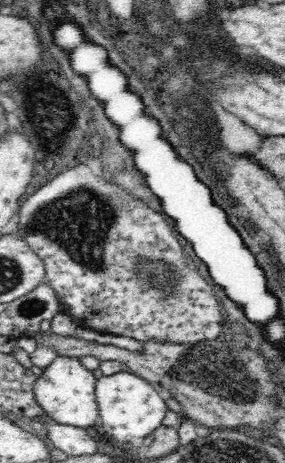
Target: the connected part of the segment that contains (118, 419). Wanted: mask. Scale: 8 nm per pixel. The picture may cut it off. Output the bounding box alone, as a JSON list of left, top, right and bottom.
[95,371,169,444]

